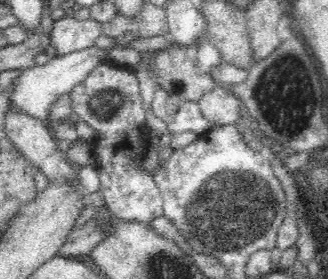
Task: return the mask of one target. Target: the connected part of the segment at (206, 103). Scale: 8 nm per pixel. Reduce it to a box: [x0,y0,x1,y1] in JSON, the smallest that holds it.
[198,85,241,126]

